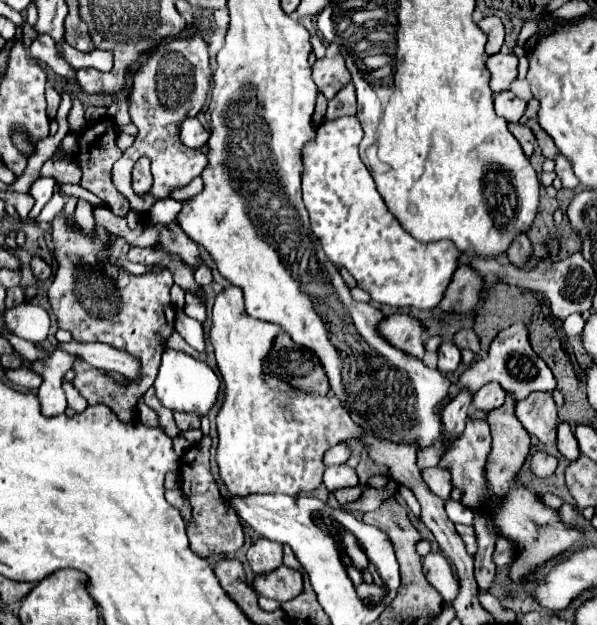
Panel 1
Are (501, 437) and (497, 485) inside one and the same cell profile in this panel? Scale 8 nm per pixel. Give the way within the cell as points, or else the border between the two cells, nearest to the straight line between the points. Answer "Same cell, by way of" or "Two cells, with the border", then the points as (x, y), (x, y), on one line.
Same cell, by way of (496, 478)

